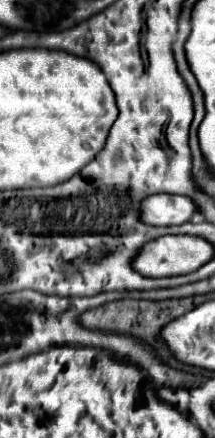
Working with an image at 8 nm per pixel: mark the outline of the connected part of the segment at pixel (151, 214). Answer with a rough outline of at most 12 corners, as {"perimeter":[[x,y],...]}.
{"perimeter":[[157,193],[141,201],[147,225],[181,225],[195,205],[187,197]]}

